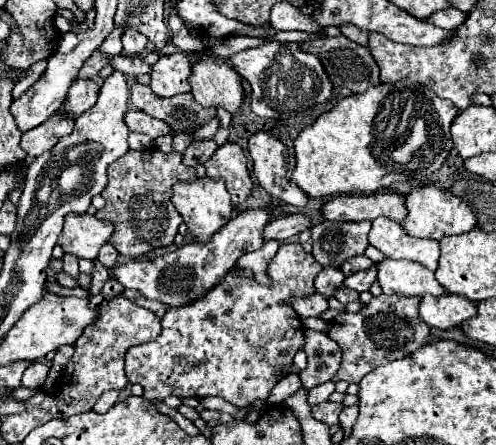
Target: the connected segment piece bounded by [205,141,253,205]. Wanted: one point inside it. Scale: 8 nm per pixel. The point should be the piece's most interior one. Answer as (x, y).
(229, 163)

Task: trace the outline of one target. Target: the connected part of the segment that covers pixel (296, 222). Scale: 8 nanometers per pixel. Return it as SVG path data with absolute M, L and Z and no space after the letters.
M287 215L287 217L279 217L275 221L269 221L265 231L263 231L263 239L269 241L269 239L275 239L275 241L287 241L289 237L295 237L299 235L301 231L309 229L311 223L305 215Z

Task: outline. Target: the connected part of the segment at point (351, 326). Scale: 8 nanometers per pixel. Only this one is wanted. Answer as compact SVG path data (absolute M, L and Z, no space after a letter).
M379 295L373 297L367 305L361 307L357 313L343 313L333 319L329 325L327 335L337 341L341 347L343 359L341 367L333 377L333 383L347 381L359 383L369 371L387 363L389 359L403 359L423 347L429 337L429 327L419 319L419 297L405 297L405 295Z

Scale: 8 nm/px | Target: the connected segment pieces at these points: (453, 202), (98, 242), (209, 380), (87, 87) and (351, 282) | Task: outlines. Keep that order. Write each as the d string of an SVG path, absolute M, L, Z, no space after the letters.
M425 185L425 187L411 189L411 193L405 197L405 207L407 207L407 217L401 221L401 227L411 237L441 241L445 235L467 233L477 225L477 217L473 215L471 207L463 199L453 195L451 191L445 191L437 185Z
M69 213L65 217L63 231L59 235L59 245L65 253L73 253L79 259L95 259L101 245L109 241L113 225L97 219L89 213Z
M281 243L281 245L279 245L277 255L273 257L273 261L271 261L269 267L267 267L267 275L273 279L273 287L261 287L255 279L237 277L237 269L231 269L231 271L225 275L225 281L219 283L215 289L211 289L211 293L207 293L207 297L195 299L195 301L191 301L191 305L183 305L183 307L169 309L169 311L161 317L161 335L159 335L155 341L143 343L143 345L135 345L135 347L131 347L131 349L127 351L125 375L127 375L129 383L131 383L131 385L133 385L133 383L139 383L139 385L145 389L143 397L149 399L149 401L163 401L163 399L169 397L169 395L175 395L175 397L179 397L179 399L183 399L183 397L197 397L197 399L201 399L201 397L217 395L217 397L229 401L231 405L247 407L247 405L251 405L255 399L267 399L269 393L271 393L271 389L275 387L277 379L281 379L281 377L277 377L277 371L279 371L281 367L285 367L285 365L291 365L295 353L297 353L299 349L303 349L303 323L301 323L299 315L295 313L295 309L291 307L291 297L295 297L295 295L297 295L297 297L311 295L311 293L315 291L313 281L315 281L315 277L317 277L319 271L321 271L321 265L315 263L315 257L313 257L311 253L305 253L299 243Z
M77 79L69 89L69 97L67 97L65 105L61 107L63 109L61 113L75 121L79 115L83 115L85 111L89 111L95 105L97 93L99 93L99 87L95 85L95 81Z
M377 263L371 269L365 269L365 271L359 271L359 273L353 273L349 277L345 277L343 283L349 289L355 289L357 293L361 293L361 291L369 291L369 287L373 285L375 279L377 279Z

